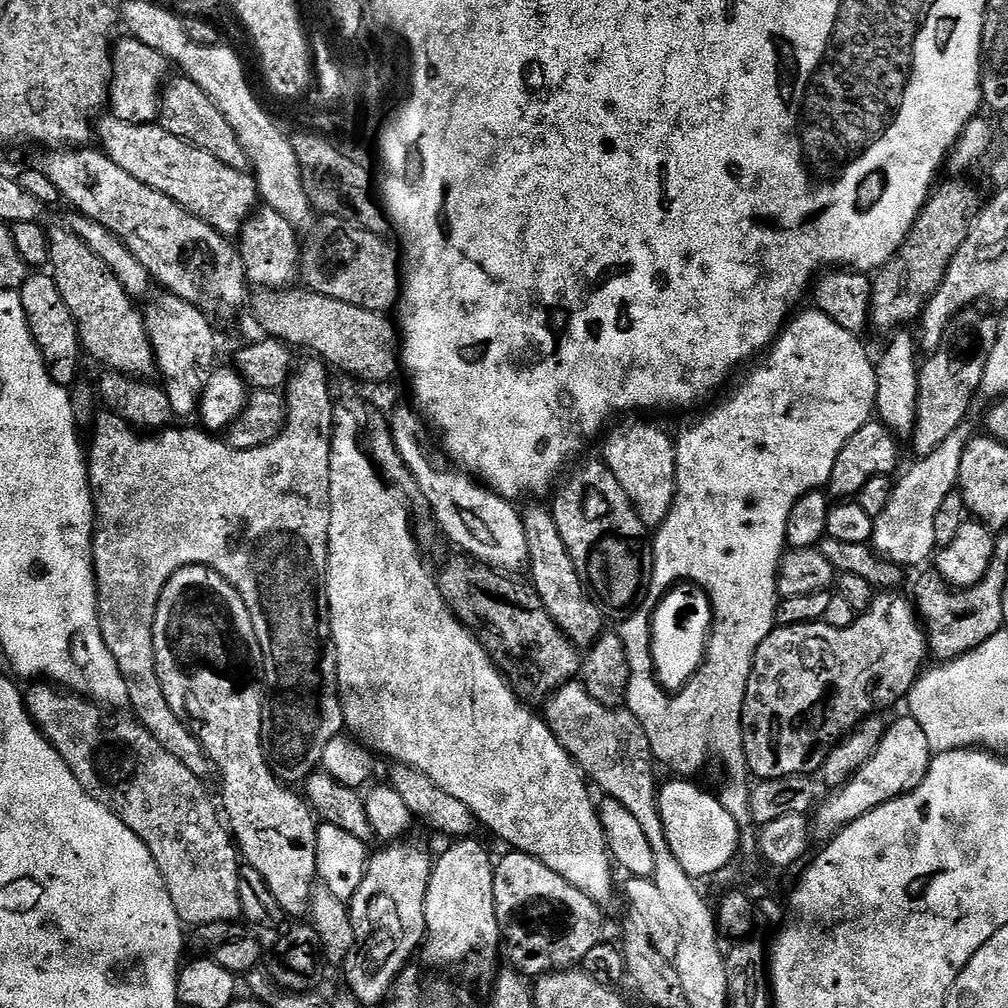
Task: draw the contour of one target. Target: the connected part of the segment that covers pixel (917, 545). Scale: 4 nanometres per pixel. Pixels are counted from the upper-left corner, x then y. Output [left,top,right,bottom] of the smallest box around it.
[871,427,970,564]

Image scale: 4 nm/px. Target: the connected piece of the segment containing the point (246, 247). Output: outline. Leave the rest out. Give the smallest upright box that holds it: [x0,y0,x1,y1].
[238,206,302,290]

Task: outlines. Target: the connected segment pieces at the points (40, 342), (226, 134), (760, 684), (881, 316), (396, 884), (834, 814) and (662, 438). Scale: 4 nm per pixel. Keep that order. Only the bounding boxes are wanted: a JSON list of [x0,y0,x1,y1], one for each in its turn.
[[18,274,82,389],[159,74,250,172],[742,590,928,781],[870,180,982,330],[342,838,434,1006],[814,714,933,842],[603,424,676,530]]

